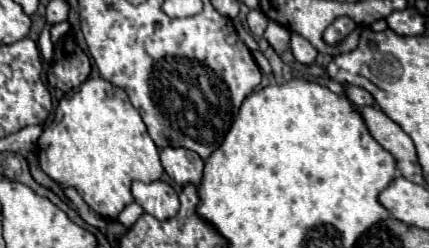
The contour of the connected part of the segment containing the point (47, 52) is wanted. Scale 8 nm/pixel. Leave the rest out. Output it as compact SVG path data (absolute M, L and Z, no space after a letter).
M50 25L44 27L44 31L40 34L40 39L38 39L38 45L40 45L40 54L44 61L51 63L54 54L53 43L50 43Z

